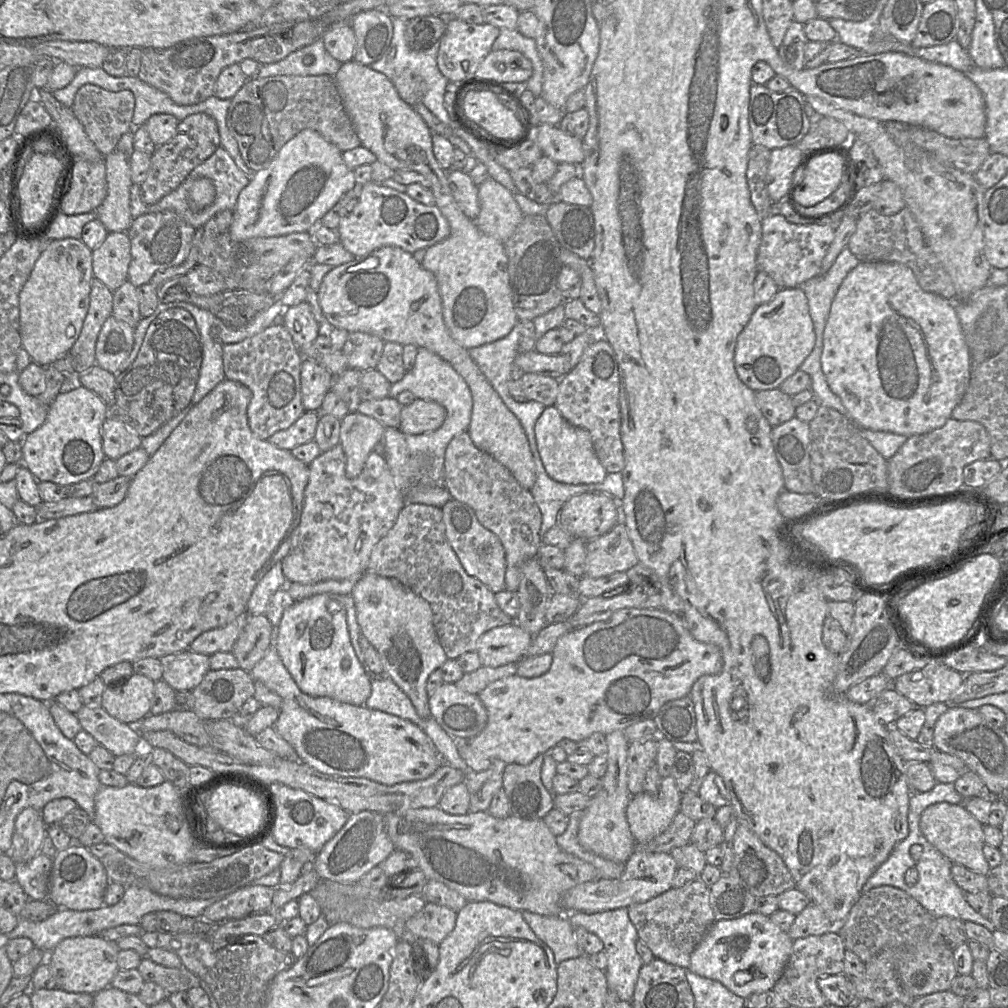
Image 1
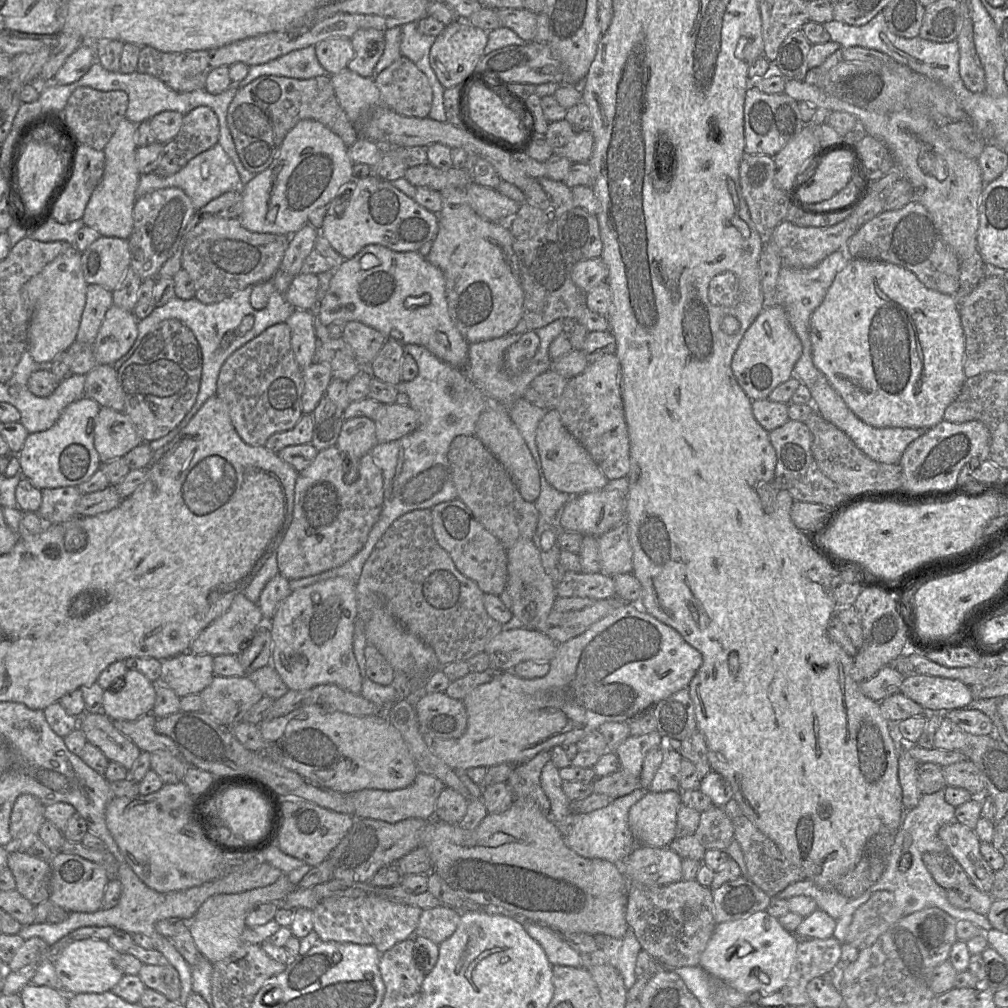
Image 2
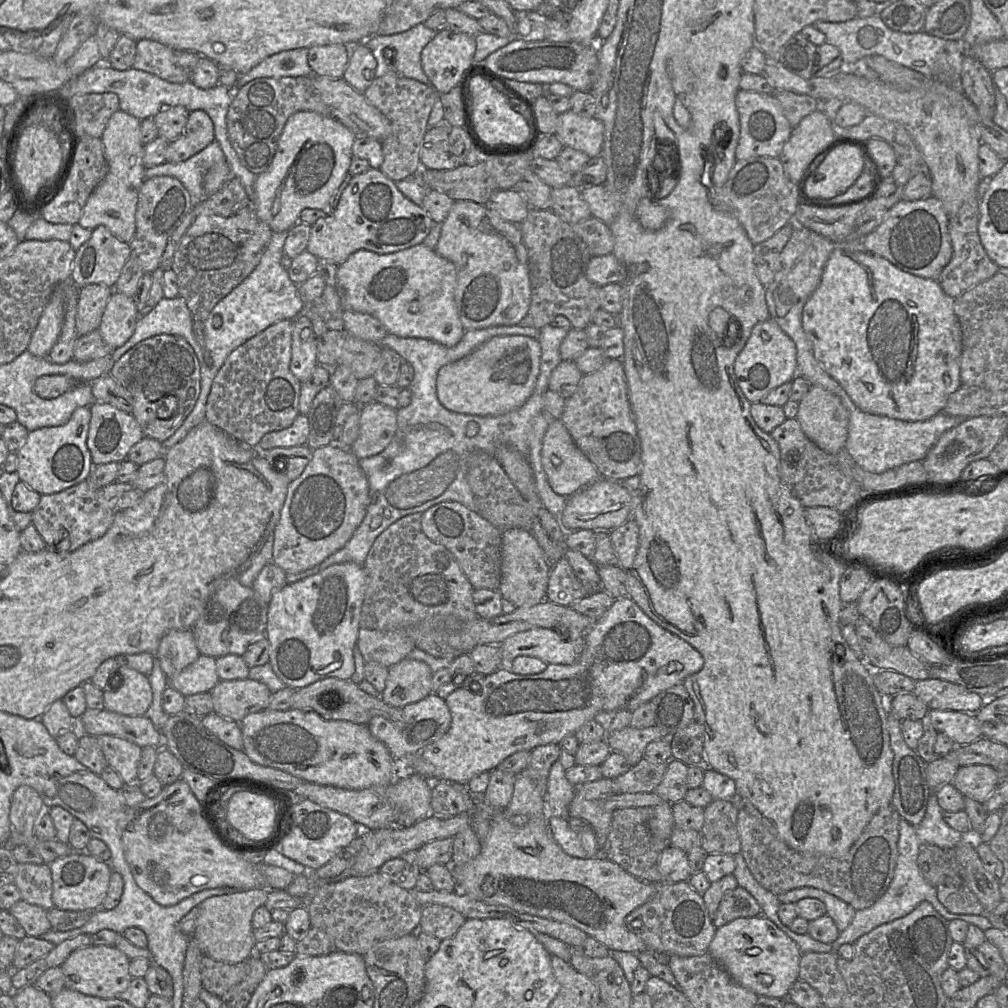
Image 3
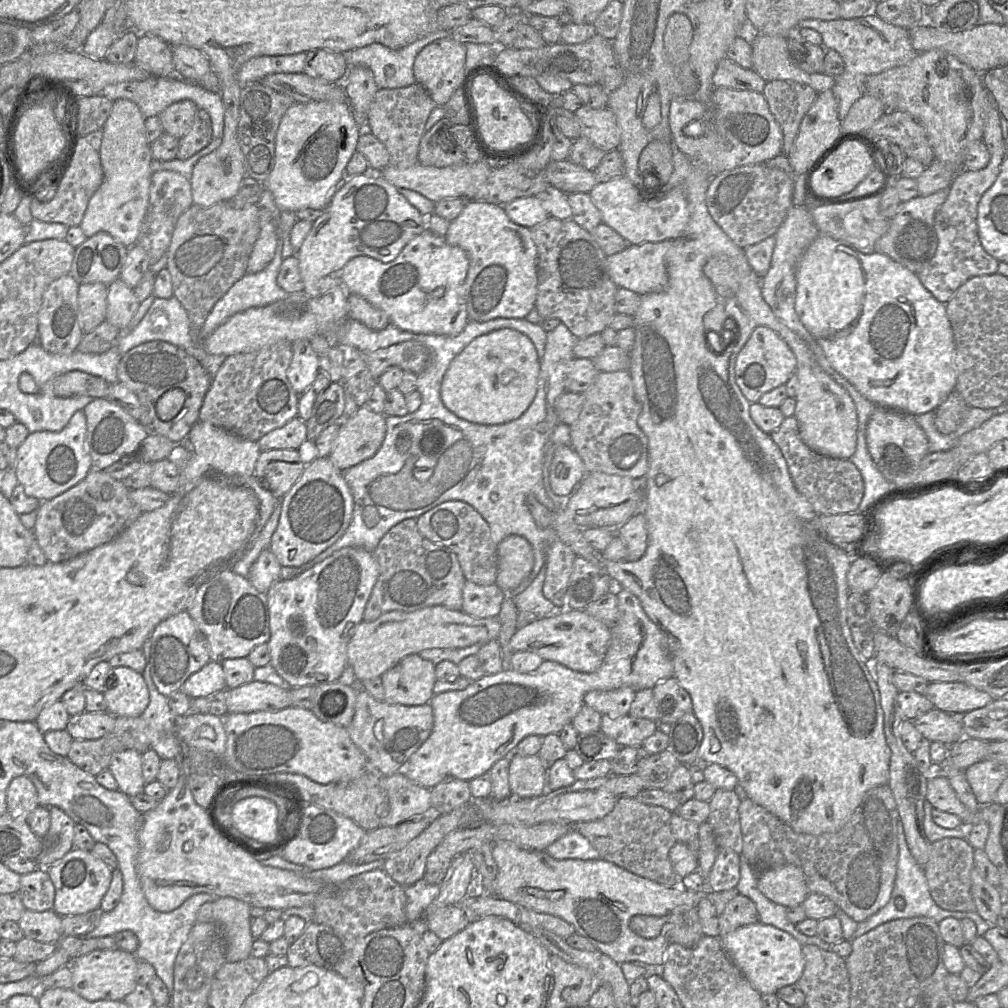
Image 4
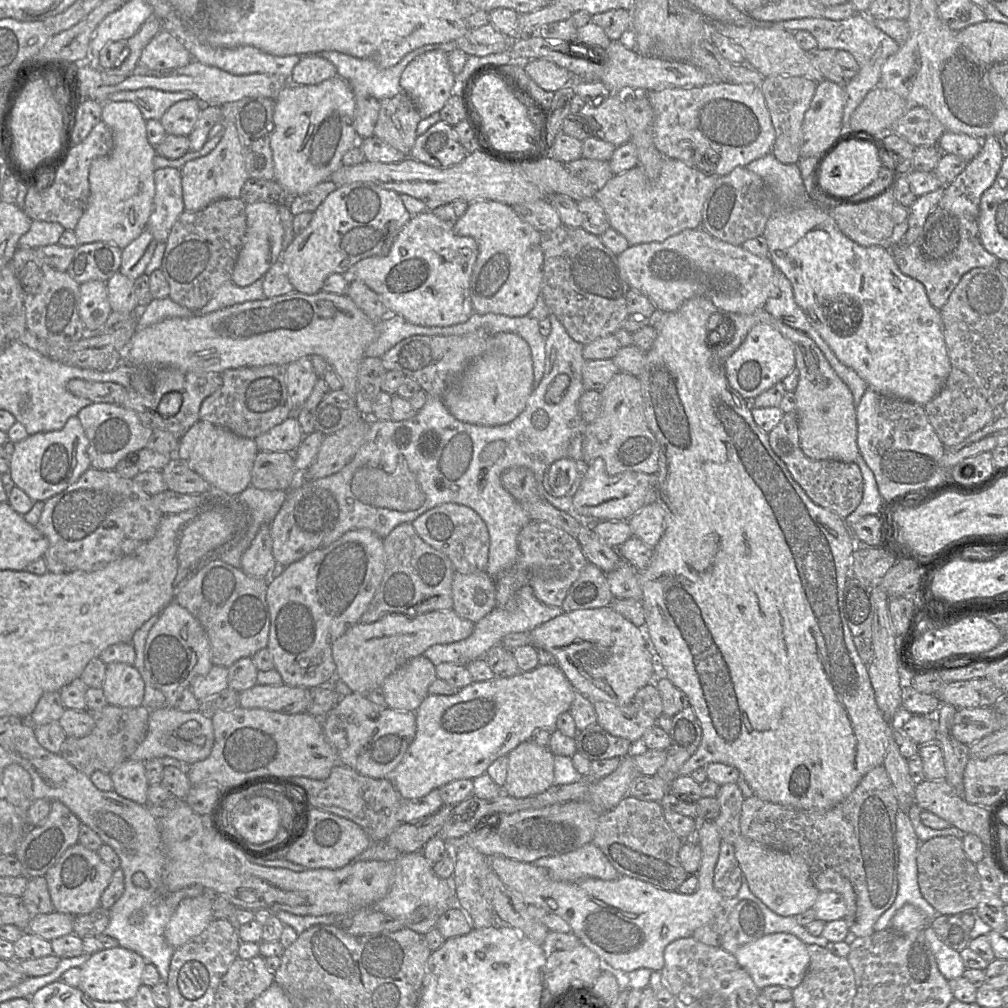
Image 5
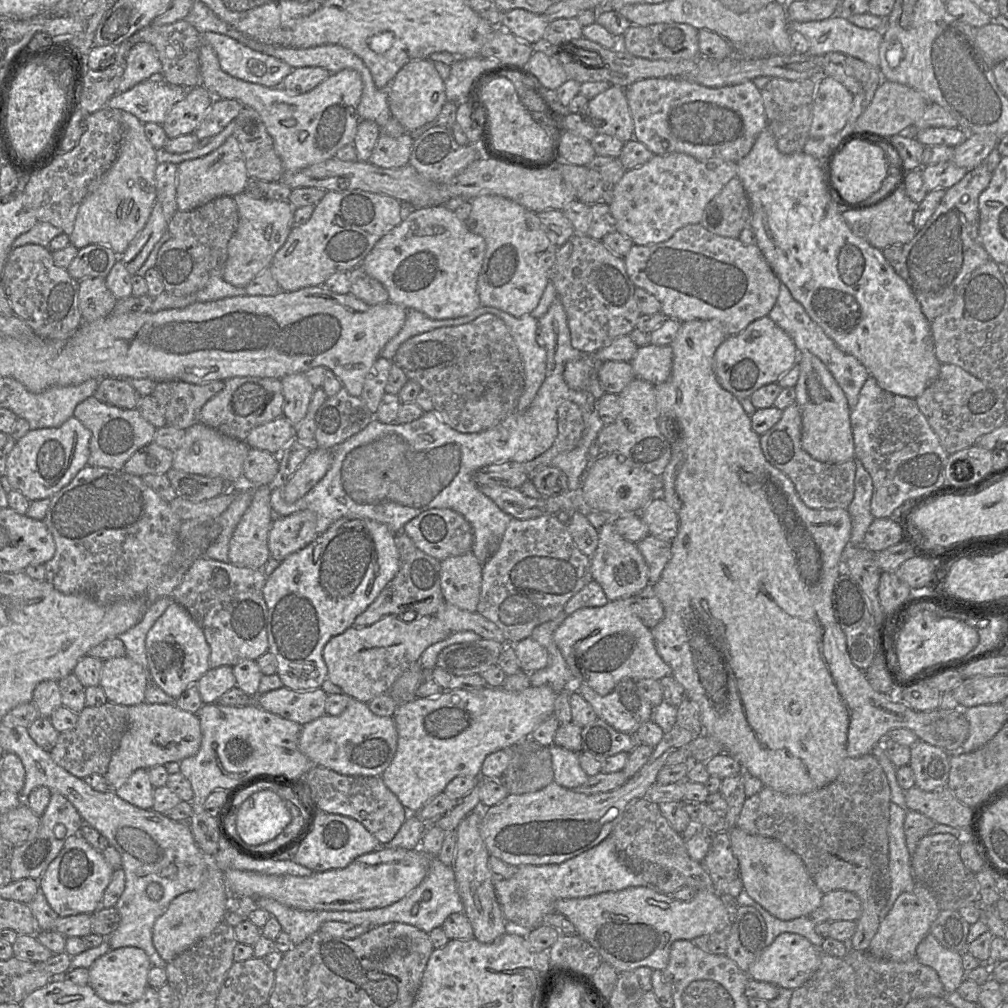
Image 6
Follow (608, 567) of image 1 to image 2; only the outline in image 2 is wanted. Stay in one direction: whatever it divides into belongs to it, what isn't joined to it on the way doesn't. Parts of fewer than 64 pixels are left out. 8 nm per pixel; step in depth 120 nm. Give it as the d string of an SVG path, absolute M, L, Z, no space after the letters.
M625 521L598 537L598 550L600 572L611 577L632 573L633 550Z

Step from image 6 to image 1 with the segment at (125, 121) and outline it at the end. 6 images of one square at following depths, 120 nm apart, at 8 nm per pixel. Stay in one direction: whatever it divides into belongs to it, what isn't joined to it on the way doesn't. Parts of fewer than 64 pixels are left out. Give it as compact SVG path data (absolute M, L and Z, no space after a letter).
M115 149L104 156L107 194L96 208L96 218L108 232L127 232L132 223L130 189L133 185L129 157Z

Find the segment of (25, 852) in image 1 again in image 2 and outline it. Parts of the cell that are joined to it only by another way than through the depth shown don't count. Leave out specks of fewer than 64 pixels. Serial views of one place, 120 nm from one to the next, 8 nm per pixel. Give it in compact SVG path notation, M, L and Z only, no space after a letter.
M31 794L19 795L12 807L10 816L10 833L12 837L12 847L7 849L15 849L26 852L38 838L38 832L42 823L46 820L44 817L45 806L41 801Z

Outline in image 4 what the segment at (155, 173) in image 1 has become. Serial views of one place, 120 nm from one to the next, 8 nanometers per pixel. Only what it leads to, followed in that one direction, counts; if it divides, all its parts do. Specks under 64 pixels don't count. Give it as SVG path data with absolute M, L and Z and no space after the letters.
M198 109L189 132L179 139L177 159L188 159L206 147L212 140L212 122L209 114Z

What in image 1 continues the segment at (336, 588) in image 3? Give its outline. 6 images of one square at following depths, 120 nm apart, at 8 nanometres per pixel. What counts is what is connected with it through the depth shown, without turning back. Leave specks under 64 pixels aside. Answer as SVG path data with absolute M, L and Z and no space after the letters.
M323 593L295 601L282 614L274 631L274 645L285 668L298 688L309 696L328 697L353 706L365 706L371 694L371 674L362 666L352 647L348 627L344 595Z

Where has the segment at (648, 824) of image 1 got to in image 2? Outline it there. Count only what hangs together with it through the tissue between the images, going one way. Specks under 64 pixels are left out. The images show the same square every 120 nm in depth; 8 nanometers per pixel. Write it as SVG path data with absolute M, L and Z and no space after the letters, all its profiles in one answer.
M646 792L631 806L628 822L637 846L667 848L676 838L681 792Z

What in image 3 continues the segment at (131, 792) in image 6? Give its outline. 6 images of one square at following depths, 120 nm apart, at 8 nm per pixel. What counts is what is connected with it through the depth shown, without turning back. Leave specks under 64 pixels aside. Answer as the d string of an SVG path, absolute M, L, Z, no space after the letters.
M99 735L96 738L107 764L119 774L124 784L137 782L142 748L135 743L111 735Z

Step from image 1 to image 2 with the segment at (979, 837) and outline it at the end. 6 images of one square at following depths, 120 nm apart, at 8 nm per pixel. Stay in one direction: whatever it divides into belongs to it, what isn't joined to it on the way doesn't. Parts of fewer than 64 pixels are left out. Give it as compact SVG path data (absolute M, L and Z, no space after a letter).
M956 822L943 825L938 836L969 876L972 884L990 894L994 882L994 870L980 852L980 840L974 830Z

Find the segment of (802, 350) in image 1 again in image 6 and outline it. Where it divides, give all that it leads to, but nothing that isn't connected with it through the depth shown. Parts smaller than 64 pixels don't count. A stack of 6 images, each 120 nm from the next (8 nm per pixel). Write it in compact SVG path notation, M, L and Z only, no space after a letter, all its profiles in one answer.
M767 315L754 320L740 333L727 336L714 353L713 366L720 386L742 400L762 386L776 383L797 363L798 356L790 336Z

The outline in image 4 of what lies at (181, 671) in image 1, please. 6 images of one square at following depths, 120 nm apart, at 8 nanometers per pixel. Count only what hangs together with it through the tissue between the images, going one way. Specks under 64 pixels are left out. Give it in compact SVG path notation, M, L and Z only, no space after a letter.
M209 661L184 682L180 691L193 699L205 697L224 689L226 689L226 681L222 664Z

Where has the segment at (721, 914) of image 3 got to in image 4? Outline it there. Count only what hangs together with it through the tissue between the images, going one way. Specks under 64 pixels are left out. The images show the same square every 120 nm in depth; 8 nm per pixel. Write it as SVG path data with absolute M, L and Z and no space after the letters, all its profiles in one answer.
M738 894L731 899L719 920L719 938L742 926L759 922L755 903L747 896Z

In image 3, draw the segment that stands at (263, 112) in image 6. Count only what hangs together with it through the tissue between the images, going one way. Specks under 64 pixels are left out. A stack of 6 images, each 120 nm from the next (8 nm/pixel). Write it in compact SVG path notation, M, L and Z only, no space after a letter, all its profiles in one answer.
M312 111L292 114L283 128L271 164L255 179L252 207L257 218L273 232L287 232L299 222L303 209L330 206L348 174L355 138L350 129L332 116Z

